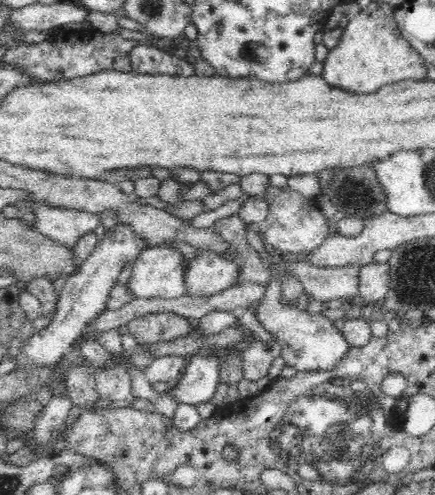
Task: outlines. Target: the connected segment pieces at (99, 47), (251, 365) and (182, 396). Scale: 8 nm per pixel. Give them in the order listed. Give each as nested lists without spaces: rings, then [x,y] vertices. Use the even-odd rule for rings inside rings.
[[[90,28],[88,31],[65,31],[58,29],[44,41],[36,44],[11,43],[2,57],[3,63],[20,65],[35,78],[50,81],[67,82],[76,78],[85,78],[102,70],[132,71],[132,50],[139,41],[122,38],[119,33],[104,33]]]
[[[260,340],[253,342],[241,353],[244,377],[256,382],[268,376],[276,358],[282,357],[282,345],[273,340]]]
[[[203,351],[188,359],[182,378],[168,392],[179,403],[200,404],[208,402],[218,390],[223,360],[218,354]]]

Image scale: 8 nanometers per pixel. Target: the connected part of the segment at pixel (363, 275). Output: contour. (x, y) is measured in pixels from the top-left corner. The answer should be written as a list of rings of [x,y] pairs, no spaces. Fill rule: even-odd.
[[[373,261],[359,270],[359,294],[366,304],[379,304],[388,294],[390,269],[387,262]]]

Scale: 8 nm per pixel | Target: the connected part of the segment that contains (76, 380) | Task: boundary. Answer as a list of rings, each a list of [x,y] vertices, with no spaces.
[[[88,367],[72,369],[64,381],[67,396],[73,405],[80,406],[82,411],[96,409],[96,402],[101,398],[96,390],[94,370]]]

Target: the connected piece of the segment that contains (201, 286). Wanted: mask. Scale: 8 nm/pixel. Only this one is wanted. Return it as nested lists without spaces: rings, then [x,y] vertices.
[[[197,250],[197,256],[188,263],[186,292],[194,297],[210,297],[237,283],[239,270],[233,264],[209,250]]]

